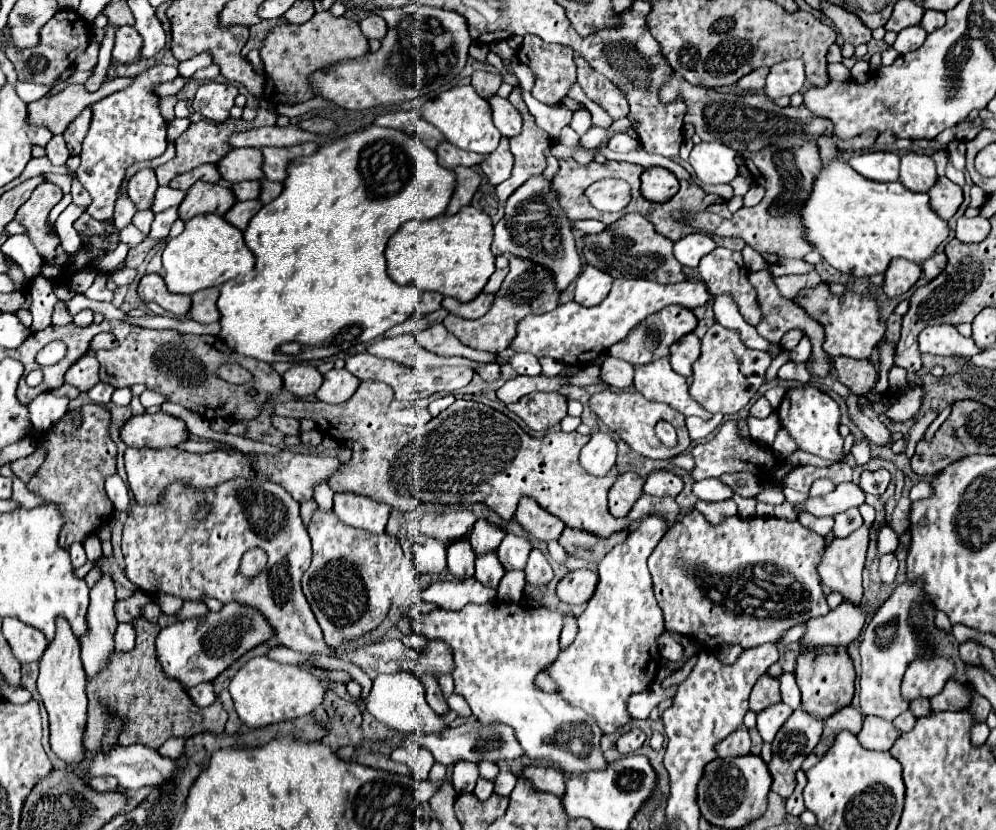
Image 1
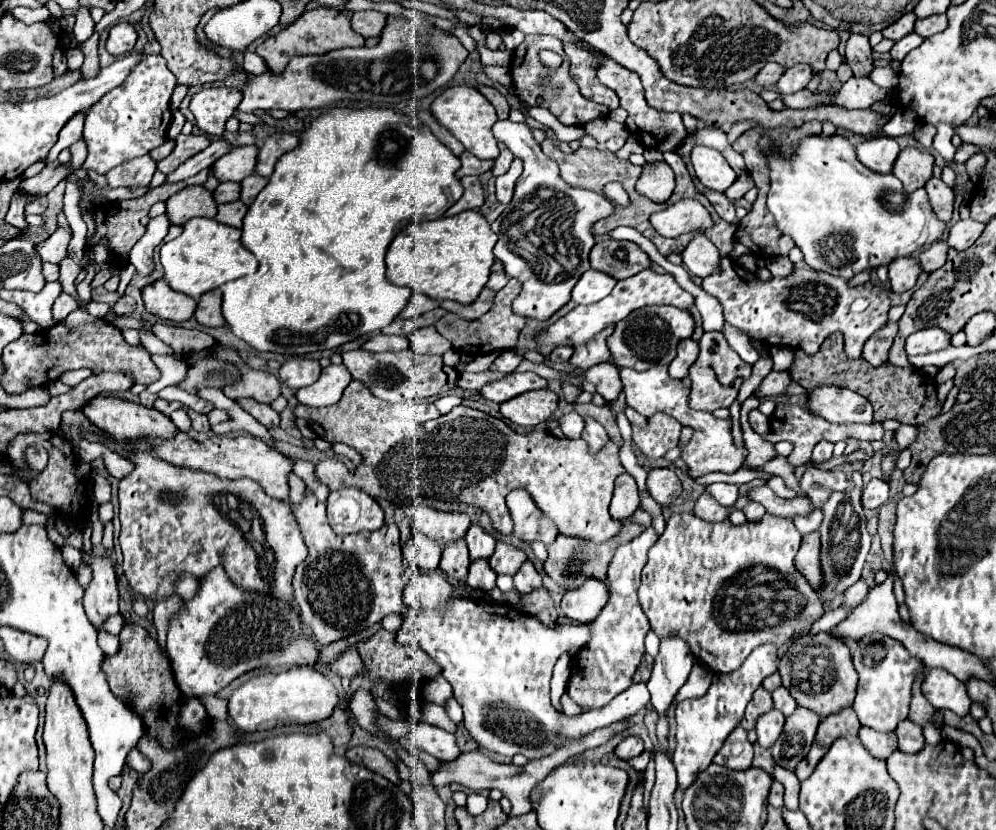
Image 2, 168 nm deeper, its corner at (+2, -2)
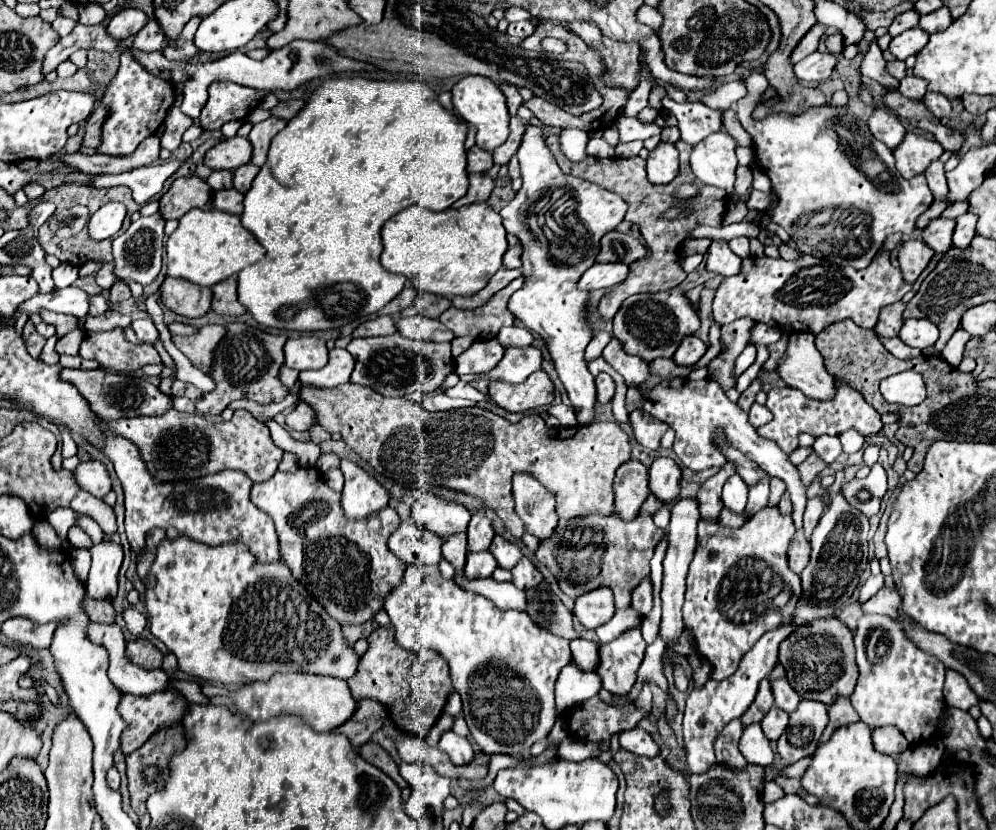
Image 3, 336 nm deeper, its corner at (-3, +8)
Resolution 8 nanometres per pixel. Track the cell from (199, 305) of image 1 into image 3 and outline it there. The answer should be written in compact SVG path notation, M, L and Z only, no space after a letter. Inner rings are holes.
M230 276L212 288L212 310L220 316L242 316L246 310L236 298L236 276Z

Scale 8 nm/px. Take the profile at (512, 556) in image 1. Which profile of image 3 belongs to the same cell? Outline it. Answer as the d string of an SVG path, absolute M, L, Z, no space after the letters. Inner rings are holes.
M500 534L494 536L492 546L490 546L490 552L494 554L498 566L502 566L502 568L514 568L514 566L518 564L518 560L522 558L522 550L520 550L516 544L508 542L508 540L506 540L504 536L500 536Z

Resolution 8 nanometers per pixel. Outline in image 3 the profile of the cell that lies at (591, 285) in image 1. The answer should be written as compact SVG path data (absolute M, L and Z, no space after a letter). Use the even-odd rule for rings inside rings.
M596 262L582 274L578 288L582 288L582 290L612 288L614 284L620 284L622 280L626 280L628 272L630 272L630 268L622 262L614 262L614 264L598 264Z

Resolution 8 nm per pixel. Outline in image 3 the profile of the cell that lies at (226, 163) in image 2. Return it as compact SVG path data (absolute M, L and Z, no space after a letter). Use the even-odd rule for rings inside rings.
M234 136L210 148L204 156L204 164L212 170L236 170L238 166L248 164L250 158L252 158L250 140Z

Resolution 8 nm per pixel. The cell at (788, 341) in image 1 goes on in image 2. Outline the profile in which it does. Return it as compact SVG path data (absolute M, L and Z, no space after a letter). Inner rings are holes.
M727 256L721 260L721 268L723 272L703 280L703 290L719 300L729 324L771 346L799 348L813 354L829 334L839 330L845 334L847 356L857 358L865 340L887 322L891 308L889 284L867 282L863 286L849 286L837 276L811 268L799 268L785 278L773 276L771 282L763 282Z

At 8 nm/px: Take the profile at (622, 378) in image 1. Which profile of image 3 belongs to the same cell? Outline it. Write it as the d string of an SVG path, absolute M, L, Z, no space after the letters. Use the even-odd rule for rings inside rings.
M598 374L596 376L596 398L598 398L598 402L600 404L604 404L604 402L610 402L612 400L612 396L614 396L614 392L616 392L616 382L614 382L614 378L610 376L610 374Z

